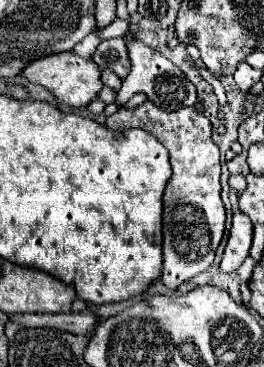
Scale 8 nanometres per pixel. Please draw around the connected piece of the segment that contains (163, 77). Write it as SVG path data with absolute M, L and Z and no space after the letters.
M127 38L125 44L129 50L129 62L131 62L131 74L127 76L127 80L123 80L123 86L121 86L125 98L131 98L133 94L143 92L149 96L151 102L155 102L163 110L181 110L195 104L197 100L195 86L185 78L185 74L171 60L167 60L159 50L149 48L139 38Z

